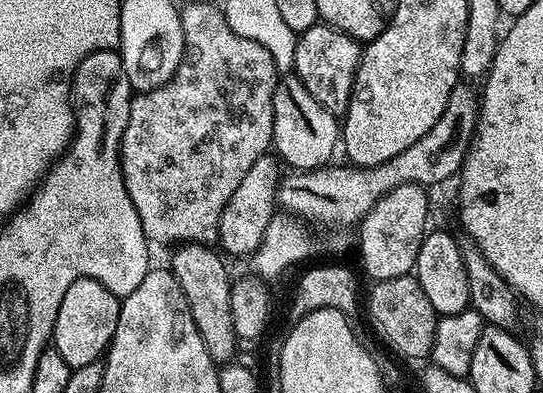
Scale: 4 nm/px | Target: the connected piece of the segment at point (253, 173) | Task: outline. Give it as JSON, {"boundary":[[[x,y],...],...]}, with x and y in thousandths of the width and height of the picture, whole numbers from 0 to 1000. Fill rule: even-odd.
{"boundary":[[[490,389],[484,399],[477,399],[477,410],[470,410],[470,420],[462,420],[455,450],[448,450],[440,481],[433,481],[425,511],[418,511],[418,522],[411,532],[411,552],[403,552],[400,575],[403,628],[416,651],[464,651],[484,613],[494,567],[501,562],[514,527],[514,478],[521,463],[516,422],[519,425],[519,417],[508,392]]]}

